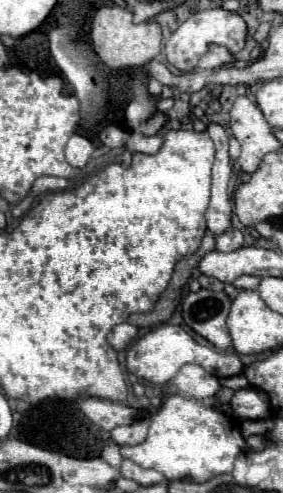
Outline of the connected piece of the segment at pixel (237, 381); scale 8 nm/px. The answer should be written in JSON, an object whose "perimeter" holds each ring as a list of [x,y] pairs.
{"perimeter":[[[241,373],[241,375],[233,375],[233,377],[229,377],[229,379],[221,379],[221,385],[223,385],[223,387],[229,387],[229,389],[243,389],[243,387],[249,385],[249,381],[247,381],[245,375]]]}

